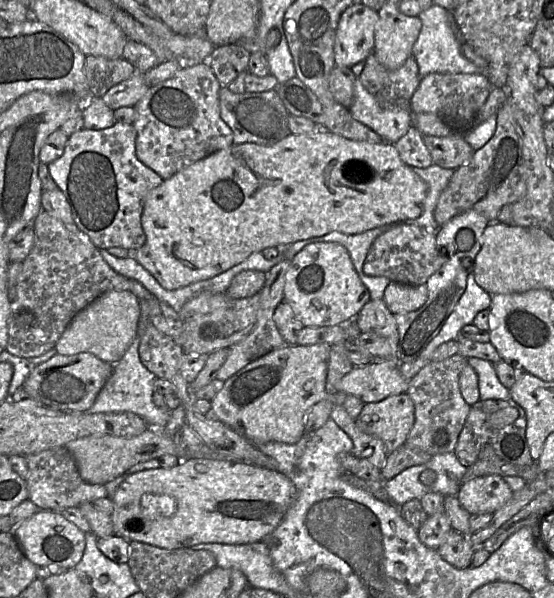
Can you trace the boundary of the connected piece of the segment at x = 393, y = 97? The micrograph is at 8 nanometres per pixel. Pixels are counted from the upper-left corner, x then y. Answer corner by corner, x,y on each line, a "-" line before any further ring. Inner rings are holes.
374,53
364,60
358,78
365,89
381,103
404,107
409,107
422,80
413,55
400,68
391,71
377,61

